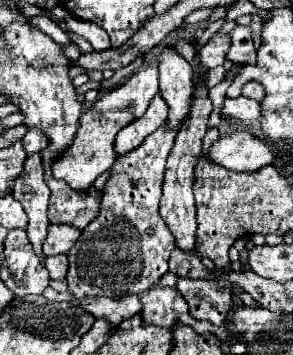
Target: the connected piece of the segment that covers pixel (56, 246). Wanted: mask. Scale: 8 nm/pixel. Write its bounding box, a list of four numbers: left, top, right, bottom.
[43,226,79,256]

